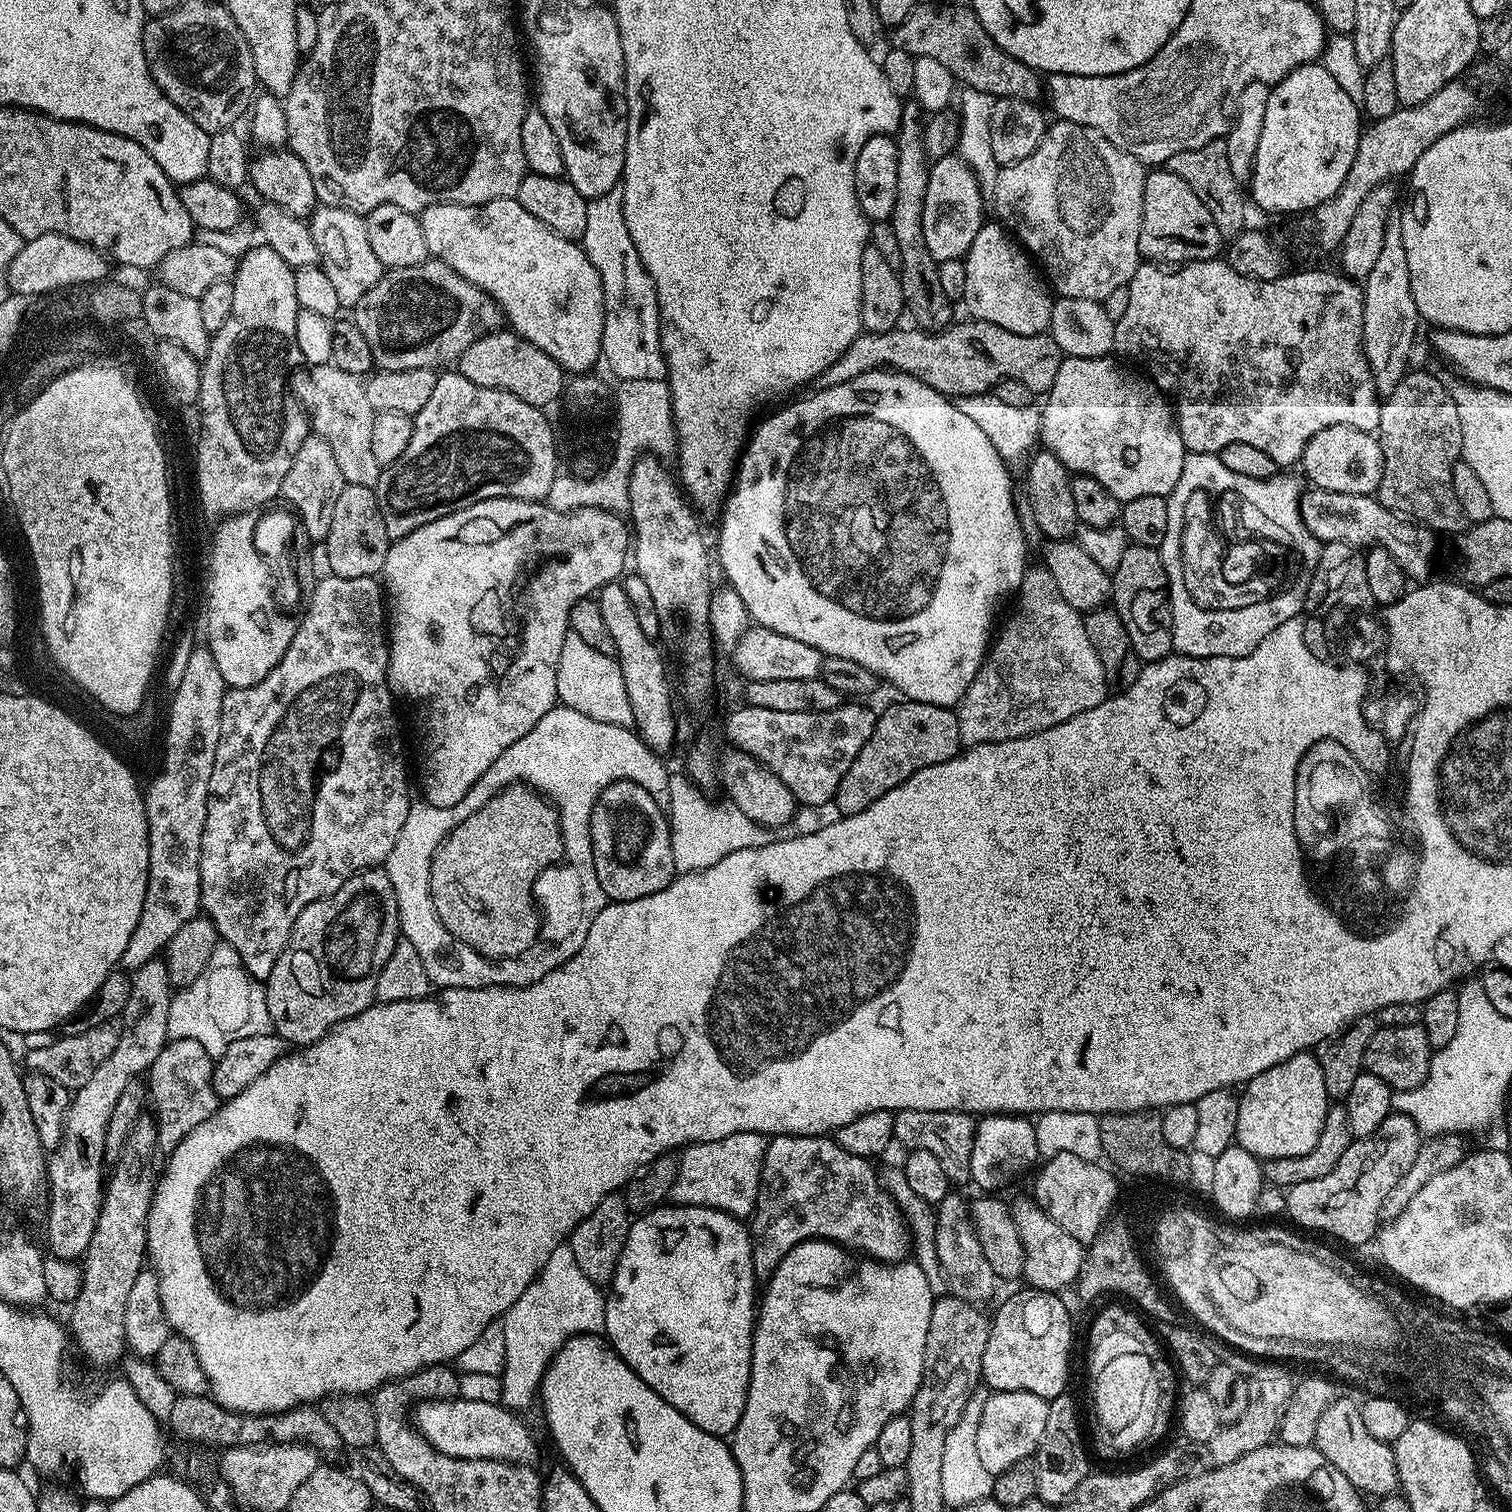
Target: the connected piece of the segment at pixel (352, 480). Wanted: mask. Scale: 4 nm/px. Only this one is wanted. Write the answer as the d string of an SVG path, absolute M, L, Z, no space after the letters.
M331 362L311 366L310 373L312 373L311 431L321 436L330 445L330 450L334 450L334 459L338 462L338 470L342 470L345 484L375 488L382 465L378 458L374 458L372 449L371 437L376 413L366 398L364 380L354 374L346 374L346 370L338 370L338 366Z

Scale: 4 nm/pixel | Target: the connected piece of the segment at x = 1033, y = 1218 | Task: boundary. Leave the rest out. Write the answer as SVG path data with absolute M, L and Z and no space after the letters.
M1032 1199L1011 1201L1012 1217L1018 1226L1018 1234L1022 1238L1022 1250L1024 1251L1024 1271L1023 1279L1028 1279L1027 1287L1041 1292L1059 1293L1061 1289L1075 1285L1076 1279L1080 1276L1080 1271L1086 1268L1086 1248L1079 1240L1071 1237L1047 1213Z

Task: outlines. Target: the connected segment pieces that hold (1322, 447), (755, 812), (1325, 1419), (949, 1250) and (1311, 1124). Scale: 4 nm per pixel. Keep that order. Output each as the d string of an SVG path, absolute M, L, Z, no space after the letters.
M1339 424L1338 426L1326 426L1326 430L1318 430L1318 434L1314 434L1314 438L1310 438L1310 442L1306 442L1306 450L1304 453L1300 455L1299 463L1301 465L1304 464L1304 472L1303 475L1306 477L1308 475L1309 485L1311 485L1312 488L1321 488L1322 490L1330 490L1331 492L1337 492L1338 494L1362 494L1363 496L1371 496L1373 493L1375 493L1376 488L1379 486L1379 484L1382 482L1382 466L1384 465L1384 459L1382 458L1382 446L1380 445L1379 439L1373 433L1371 432L1363 432L1362 430L1358 430L1354 426L1342 426Z
M728 750L725 756L721 755L718 760L718 780L721 785L724 783L724 796L747 818L771 830L779 830L783 824L784 827L791 825L798 807L795 794L786 786L786 782L782 782L782 778L778 778L778 774L750 754Z
M1343 1398L1332 1401L1331 1406L1322 1414L1322 1418L1318 1418L1314 1447L1334 1467L1342 1470L1342 1474L1350 1478L1356 1491L1361 1494L1369 1492L1370 1495L1376 1496L1375 1498L1383 1498L1393 1495L1399 1489L1400 1479L1393 1445L1387 1440L1374 1438L1374 1434L1366 1430L1366 1425L1362 1422L1360 1404L1357 1401L1343 1400Z
M956 1192L949 1194L935 1207L935 1252L938 1254L940 1270L945 1278L945 1285L951 1295L962 1298L966 1303L984 1306L992 1297L998 1277L994 1268L986 1259L978 1241L976 1230L972 1224L971 1207Z
M1311 1051L1299 1052L1278 1066L1270 1066L1270 1070L1243 1085L1239 1098L1235 1143L1261 1161L1310 1154L1318 1134L1322 1134L1330 1107L1322 1066Z

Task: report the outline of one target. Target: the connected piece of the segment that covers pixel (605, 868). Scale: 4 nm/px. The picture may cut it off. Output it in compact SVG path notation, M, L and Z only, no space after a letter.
M615 780L600 795L600 803L592 811L590 834L592 835L592 857L598 882L609 901L646 898L646 894L658 894L678 873L675 866L675 852L672 849L672 830L665 809L655 800L649 789L638 786L632 780Z

